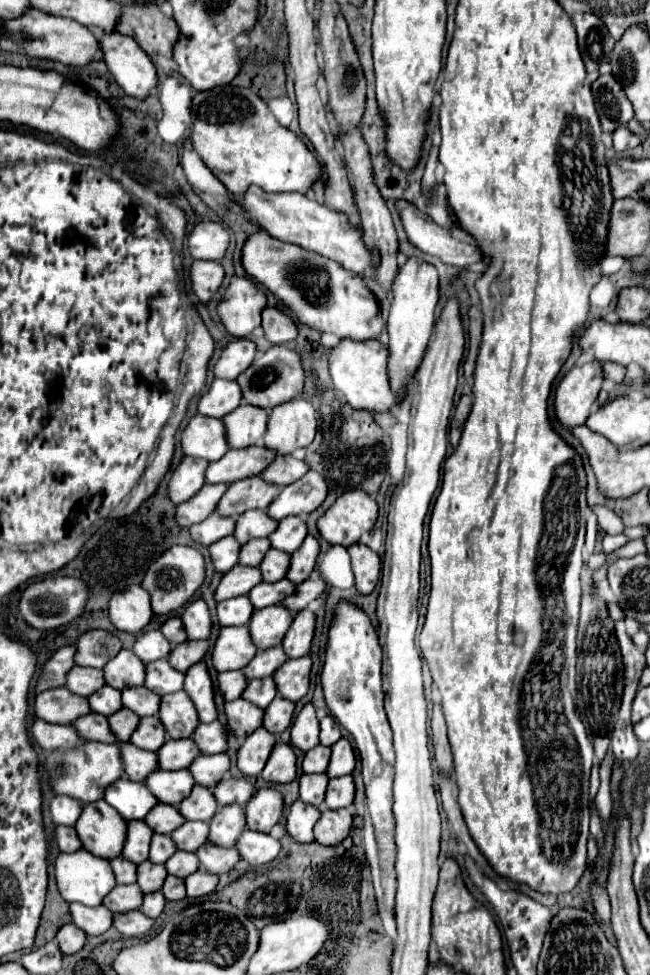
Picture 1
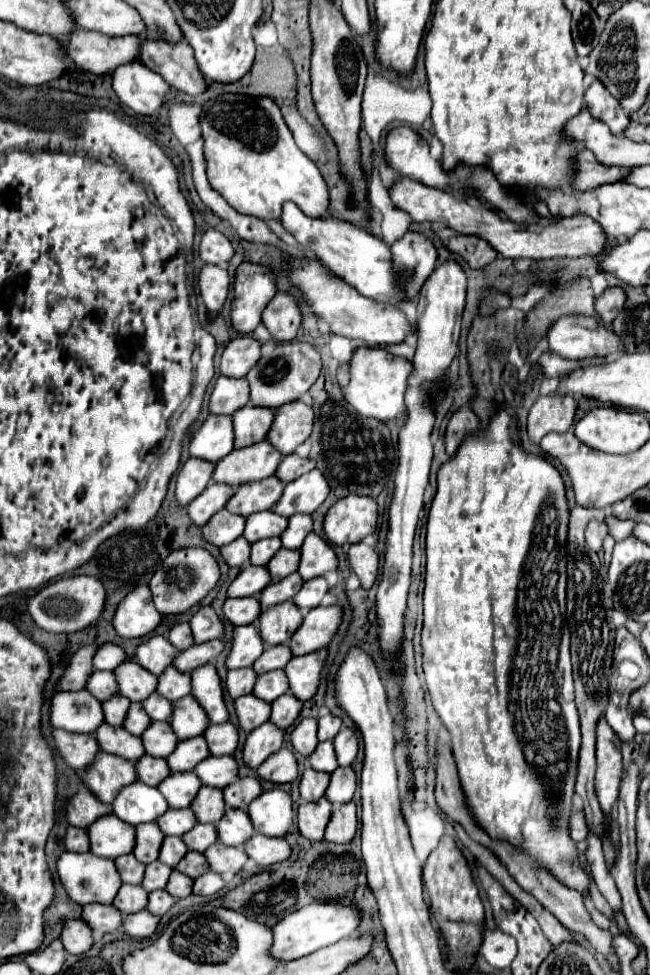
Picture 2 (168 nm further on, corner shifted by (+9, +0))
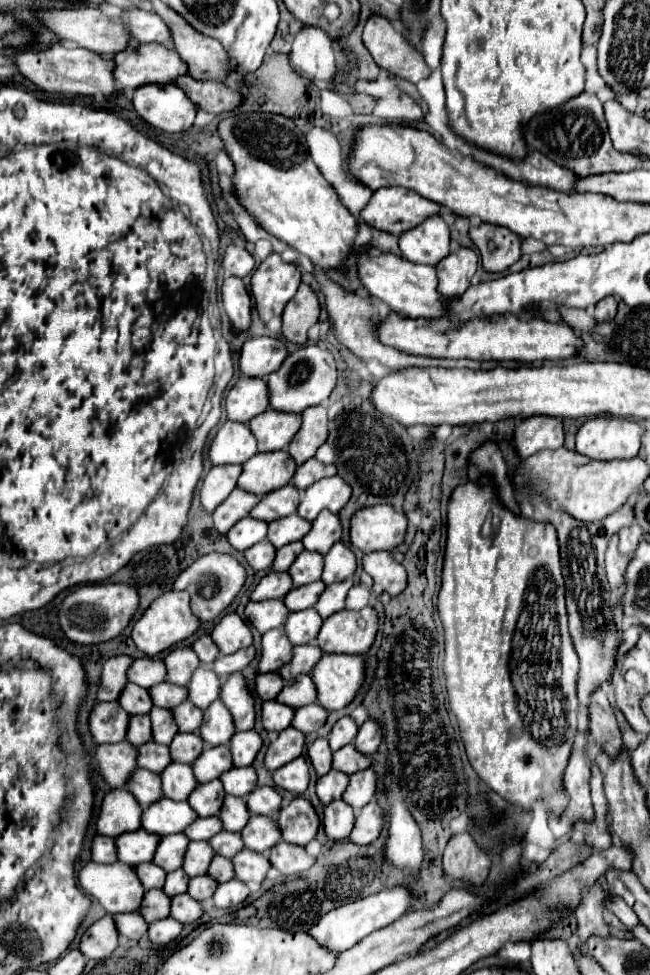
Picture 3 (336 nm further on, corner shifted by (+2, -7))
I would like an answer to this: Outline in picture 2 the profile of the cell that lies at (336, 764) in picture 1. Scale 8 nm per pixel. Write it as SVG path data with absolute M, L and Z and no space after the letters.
M343 726L339 730L339 734L335 736L333 744L335 744L335 754L337 754L339 766L349 766L355 760L357 750L359 750L359 742L357 742L357 736L353 734L353 730Z

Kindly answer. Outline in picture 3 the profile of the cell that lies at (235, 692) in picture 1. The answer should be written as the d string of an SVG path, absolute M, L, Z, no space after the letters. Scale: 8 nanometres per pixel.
M260 673L256 677L256 693L264 699L264 701L270 701L270 699L276 699L278 693L282 691L284 687L284 681L280 677L280 673Z

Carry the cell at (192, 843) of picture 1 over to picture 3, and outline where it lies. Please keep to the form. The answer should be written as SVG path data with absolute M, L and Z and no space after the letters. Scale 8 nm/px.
M222 831L216 837L212 837L210 845L214 847L214 851L218 855L224 855L224 857L230 857L230 859L234 857L234 853L240 853L244 849L242 835L240 833L230 833L230 831Z

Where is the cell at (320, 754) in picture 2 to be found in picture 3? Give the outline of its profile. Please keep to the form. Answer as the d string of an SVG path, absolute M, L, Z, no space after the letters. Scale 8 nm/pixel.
M350 743L342 749L338 749L334 753L334 769L336 771L342 771L342 773L356 773L356 771L362 771L362 769L368 769L372 765L372 759L366 757L364 753L358 753L356 745Z

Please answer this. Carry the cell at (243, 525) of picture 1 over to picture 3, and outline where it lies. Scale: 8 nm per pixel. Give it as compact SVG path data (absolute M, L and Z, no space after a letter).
M288 515L288 517L282 517L278 521L272 521L268 525L268 539L272 541L274 547L282 547L282 545L288 545L288 543L294 543L294 541L300 541L308 531L310 531L310 521L302 519L300 515Z

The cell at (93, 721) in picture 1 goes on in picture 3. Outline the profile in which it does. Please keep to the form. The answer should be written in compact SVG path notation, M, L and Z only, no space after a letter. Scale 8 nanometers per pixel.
M146 743L138 747L138 767L148 769L152 773L162 773L166 765L172 763L170 749L168 745L158 745L158 743Z

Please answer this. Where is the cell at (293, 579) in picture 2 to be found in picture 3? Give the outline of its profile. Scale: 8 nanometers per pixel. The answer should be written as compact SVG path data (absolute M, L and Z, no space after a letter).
M314 581L310 585L302 585L302 587L294 587L284 603L290 611L300 611L300 609L310 609L314 607L314 603L318 601L318 597L322 595L322 591L326 589L326 585L322 581Z

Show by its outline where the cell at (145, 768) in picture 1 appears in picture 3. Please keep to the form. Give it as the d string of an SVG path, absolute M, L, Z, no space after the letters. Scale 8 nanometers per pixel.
M186 763L168 765L160 775L160 779L162 779L162 789L166 797L174 801L188 801L192 789L198 785L192 767Z

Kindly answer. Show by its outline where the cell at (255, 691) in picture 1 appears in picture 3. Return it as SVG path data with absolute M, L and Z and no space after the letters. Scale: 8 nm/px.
M302 675L302 677L296 677L294 681L286 683L284 689L278 695L278 701L282 701L284 705L290 705L294 709L314 703L316 701L316 691L314 691L312 677Z

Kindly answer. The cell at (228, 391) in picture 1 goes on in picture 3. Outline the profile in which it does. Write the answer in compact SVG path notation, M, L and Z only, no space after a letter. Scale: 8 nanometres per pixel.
M240 377L238 383L226 395L226 411L230 421L246 423L252 417L260 415L268 409L268 389L266 379L256 377Z

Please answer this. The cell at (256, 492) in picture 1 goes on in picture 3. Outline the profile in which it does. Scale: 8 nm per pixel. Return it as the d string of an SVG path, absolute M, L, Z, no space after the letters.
M284 485L282 489L276 489L262 497L262 501L252 509L252 517L258 517L266 523L282 519L286 515L292 515L298 509L300 493L294 485Z

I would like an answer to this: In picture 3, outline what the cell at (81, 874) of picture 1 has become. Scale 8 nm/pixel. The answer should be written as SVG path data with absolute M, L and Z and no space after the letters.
M86 863L78 875L80 887L96 897L100 905L112 913L128 913L138 911L138 905L142 905L144 889L138 881L138 875L134 873L134 867L126 863L112 863L112 865L100 865L100 863Z

